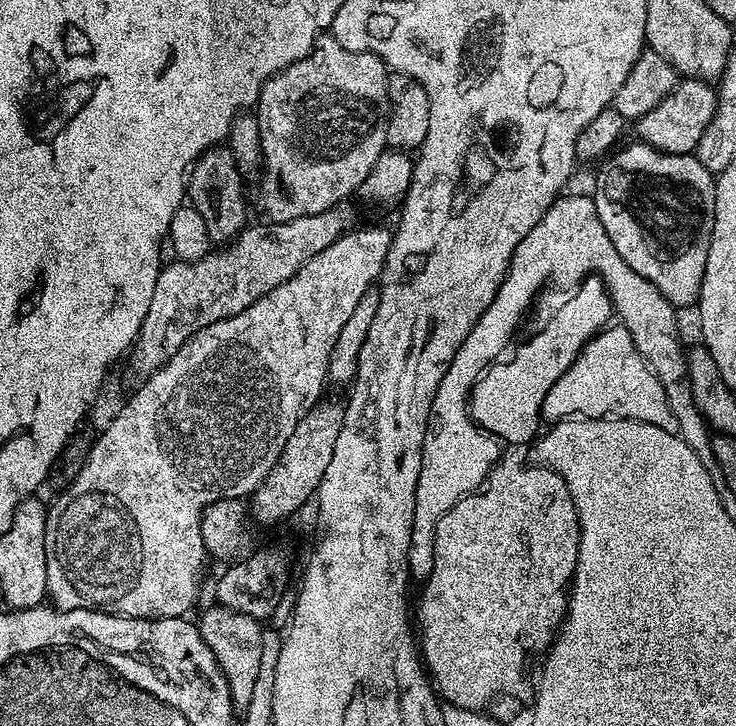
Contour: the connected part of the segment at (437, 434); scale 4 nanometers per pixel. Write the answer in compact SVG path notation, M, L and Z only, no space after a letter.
M561 195L554 201L550 210L542 214L538 226L534 226L534 230L530 230L530 234L518 242L518 250L514 250L514 258L494 302L486 306L482 318L474 322L474 330L470 330L462 346L458 346L434 394L422 450L422 470L418 474L416 487L412 545L408 551L408 570L413 581L427 580L434 568L435 528L439 519L462 497L476 492L485 483L494 463L502 455L496 437L472 422L468 397L476 379L486 371L489 364L499 361L505 355L504 347L507 346L508 339L515 334L520 319L524 316L524 320L529 315L534 301L541 295L540 287L543 284L576 286L589 274L599 276L612 297L619 323L630 330L634 346L644 348L642 358L645 362L652 360L652 364L656 364L656 369L652 372L654 375L660 372L658 382L664 380L662 386L668 387L666 402L672 400L670 410L676 408L676 412L680 412L675 431L678 433L684 428L682 432L688 432L687 440L692 440L692 444L700 440L700 432L710 432L704 423L704 416L696 408L690 382L684 384L684 378L688 375L688 357L684 348L676 352L676 347L682 344L681 337L672 340L672 325L678 322L677 309L668 312L668 307L673 304L660 293L658 286L642 278L638 270L630 270L630 266L626 266L622 254L614 250L614 242L610 242L606 226L602 226L598 218L596 203L591 195L568 195Z

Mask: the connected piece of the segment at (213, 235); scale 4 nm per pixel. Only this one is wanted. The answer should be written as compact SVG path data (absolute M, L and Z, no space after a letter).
M213 146L198 157L186 176L186 196L193 208L202 214L213 245L223 246L249 223L248 204L244 201L245 177L235 164L228 146Z

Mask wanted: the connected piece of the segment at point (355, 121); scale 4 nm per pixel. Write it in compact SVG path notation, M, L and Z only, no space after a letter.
M325 34L319 36L308 55L276 72L262 86L254 105L260 131L260 154L264 177L260 180L260 208L273 224L306 218L339 205L348 195L359 193L366 174L378 162L388 144L388 77L390 69L372 52L351 52Z

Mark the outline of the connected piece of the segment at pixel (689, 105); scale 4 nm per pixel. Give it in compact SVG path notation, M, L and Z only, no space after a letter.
M684 78L677 83L672 92L666 94L648 113L634 120L636 132L641 141L657 148L666 154L682 154L687 156L695 153L698 138L710 126L710 118L714 118L718 92L709 81Z

